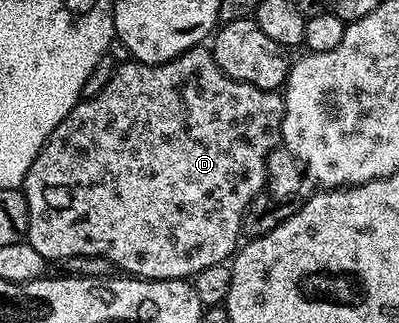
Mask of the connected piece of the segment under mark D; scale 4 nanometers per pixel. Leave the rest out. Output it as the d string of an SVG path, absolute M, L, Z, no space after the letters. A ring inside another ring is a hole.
M206 44L194 45L192 49L185 50L180 57L175 57L172 61L166 61L160 65L144 65L142 61L134 59L127 59L124 65L123 62L116 64L115 74L109 79L109 83L105 83L105 87L101 87L101 91L97 95L80 100L79 104L71 108L69 115L65 115L65 119L61 119L59 126L48 135L46 143L43 144L43 150L37 155L33 167L29 167L27 177L23 180L21 186L21 192L23 196L27 198L27 236L25 239L44 259L54 259L65 256L103 257L104 260L114 266L114 268L115 265L119 268L116 270L122 271L124 274L130 275L136 279L146 279L149 281L182 281L184 279L194 278L195 274L205 271L205 267L213 267L213 263L224 263L236 252L237 246L240 244L239 237L241 238L241 234L243 233L243 216L247 210L247 204L249 204L254 197L258 197L264 192L267 183L267 157L279 146L282 138L282 122L282 96L274 89L253 87L249 83L241 83L237 79L225 75L221 71L221 67L217 67L215 57L211 54L211 50Z

